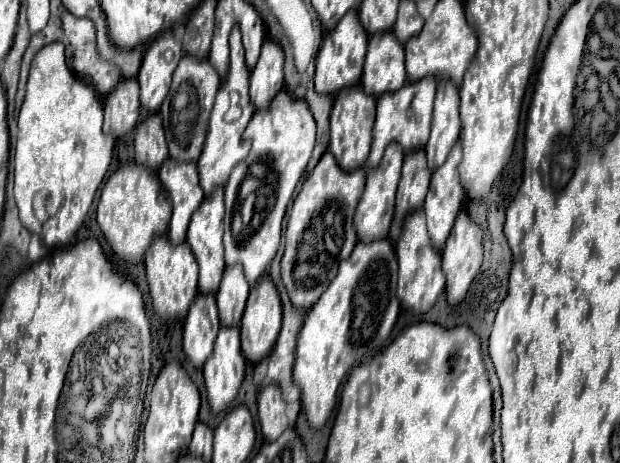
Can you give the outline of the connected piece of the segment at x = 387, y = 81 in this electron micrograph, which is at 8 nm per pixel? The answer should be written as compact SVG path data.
M392 32L374 34L368 42L366 66L362 74L362 88L378 98L382 94L400 90L406 84L404 46Z

